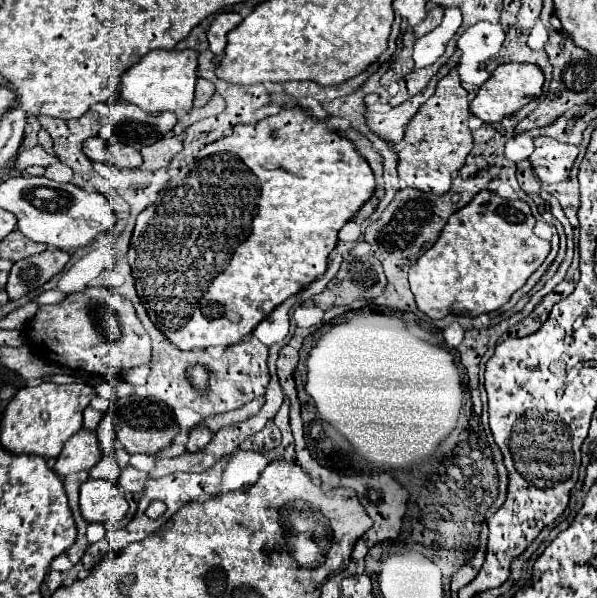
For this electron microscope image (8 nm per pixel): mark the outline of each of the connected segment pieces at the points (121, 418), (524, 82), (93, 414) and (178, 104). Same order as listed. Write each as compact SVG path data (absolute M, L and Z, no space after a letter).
M131 396L127 400L117 402L115 410L115 432L117 440L125 446L129 454L147 454L155 456L163 446L171 444L173 438L179 434L179 424L175 420L175 414L165 402L157 402L157 398L139 398Z
M513 62L499 64L495 68L495 72L491 74L491 78L477 90L469 108L481 120L493 124L493 122L503 120L505 116L515 114L519 108L523 108L533 98L539 98L541 88L543 88L543 72L539 66L535 66L535 64L513 64Z
M93 406L85 408L85 418L83 418L83 428L87 430L97 430L97 426L101 424L101 418L105 416L103 410L95 410Z
M153 50L147 56L143 56L137 64L133 64L121 78L121 92L119 98L139 106L141 110L149 114L161 114L161 112L189 112L193 108L193 86L197 80L197 54L193 50Z

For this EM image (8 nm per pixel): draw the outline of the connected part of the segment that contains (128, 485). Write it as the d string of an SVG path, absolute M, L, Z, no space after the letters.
M127 466L127 468L121 472L119 486L121 486L125 492L141 492L141 490L145 488L145 480L147 480L147 474L145 474L145 472L135 470L133 466Z

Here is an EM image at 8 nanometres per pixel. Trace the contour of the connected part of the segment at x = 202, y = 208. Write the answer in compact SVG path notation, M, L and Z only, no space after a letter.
M283 108L277 116L263 118L257 124L235 126L231 136L225 136L199 150L193 164L185 166L185 170L181 172L183 174L171 178L167 182L167 188L159 192L159 200L137 216L137 224L129 246L129 266L131 266L137 294L145 304L149 318L165 334L165 338L173 342L173 346L179 346L179 350L195 350L195 348L211 348L211 346L227 348L241 342L279 304L283 304L289 296L297 294L315 278L325 274L327 256L337 244L337 232L347 220L351 220L357 214L357 210L363 206L363 202L371 198L375 190L373 172L369 164L359 156L355 146L349 140L339 138L335 132L329 132L325 122L313 122L309 116L305 116L301 108Z

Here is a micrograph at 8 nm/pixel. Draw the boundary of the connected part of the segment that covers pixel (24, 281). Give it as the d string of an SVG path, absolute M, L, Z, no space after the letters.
M45 250L41 254L29 256L17 264L13 264L9 282L7 282L7 294L9 298L21 298L27 292L43 286L51 276L55 276L63 266L69 262L69 254L65 250Z

